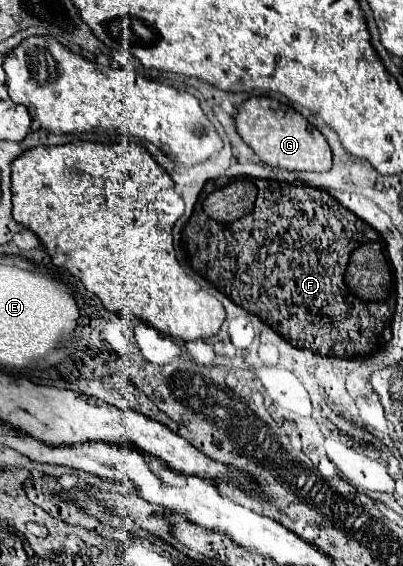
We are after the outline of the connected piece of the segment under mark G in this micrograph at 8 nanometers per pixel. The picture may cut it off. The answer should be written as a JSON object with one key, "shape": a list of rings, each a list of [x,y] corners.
{"shape":[[[250,97],[246,99],[240,107],[238,113],[234,117],[236,121],[236,131],[238,135],[244,139],[244,143],[248,143],[252,147],[252,151],[266,163],[272,167],[284,167],[290,171],[328,171],[332,167],[332,151],[324,139],[324,135],[320,135],[320,131],[316,127],[310,127],[308,121],[294,111],[292,107],[280,107],[280,101],[272,99],[272,97]]]}

